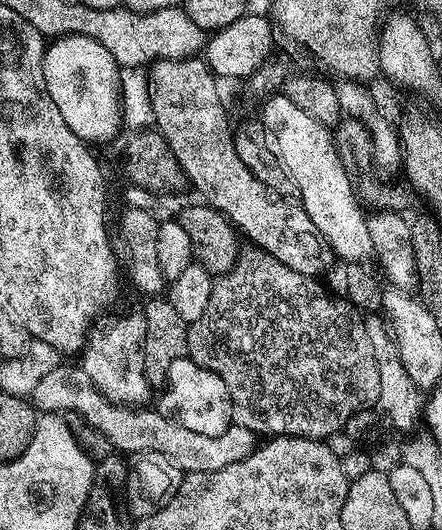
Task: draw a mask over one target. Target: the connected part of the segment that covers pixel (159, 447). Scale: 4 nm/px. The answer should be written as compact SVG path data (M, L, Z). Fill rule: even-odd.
M60 364L53 368L38 381L29 398L36 411L81 416L86 422L93 424L93 428L97 428L97 432L101 432L105 440L109 440L112 448L124 455L160 454L184 474L217 472L217 468L225 468L225 464L237 464L237 460L245 460L245 456L253 453L257 445L257 436L249 428L233 424L225 428L221 436L204 436L202 432L193 432L190 428L184 428L161 416L158 409L143 410L147 408L130 408L125 404L111 402L99 393L93 380L89 380L79 364Z

